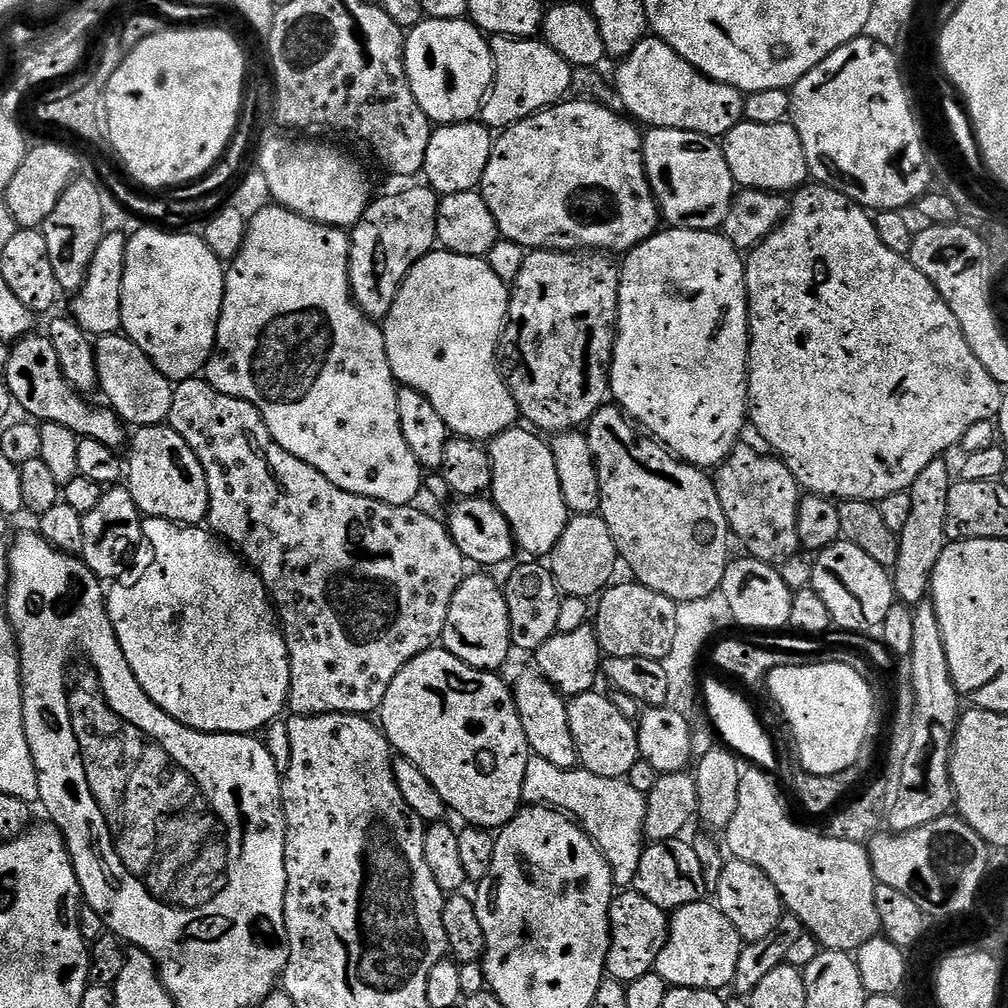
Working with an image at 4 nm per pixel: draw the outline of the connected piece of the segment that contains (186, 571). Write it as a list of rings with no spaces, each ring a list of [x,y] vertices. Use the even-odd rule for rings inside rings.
[[[145,519],[142,524],[144,530],[144,540],[146,544],[152,547],[152,565],[137,578],[133,584],[124,584],[125,582],[116,582],[107,589],[106,607],[108,609],[108,617],[114,626],[114,634],[120,643],[122,654],[126,658],[126,662],[130,666],[130,670],[134,674],[134,678],[138,682],[138,686],[142,686],[142,690],[161,708],[166,714],[170,714],[170,718],[174,718],[180,724],[184,724],[188,728],[193,728],[199,732],[235,732],[237,734],[256,734],[259,728],[264,728],[280,711],[285,711],[288,703],[288,691],[290,690],[290,658],[288,657],[288,647],[284,641],[284,630],[280,627],[280,622],[276,614],[276,609],[272,603],[272,597],[269,596],[264,583],[260,581],[260,577],[255,571],[235,551],[229,550],[211,531],[205,530],[200,526],[185,526],[183,524],[172,523],[169,520],[161,519]]]

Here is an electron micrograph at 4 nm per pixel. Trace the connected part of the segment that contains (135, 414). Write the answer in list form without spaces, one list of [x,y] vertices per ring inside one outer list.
[[[123,334],[101,336],[95,341],[95,345],[96,369],[100,379],[99,391],[104,392],[105,398],[109,400],[105,401],[110,405],[112,411],[124,421],[125,425],[132,426],[134,424],[133,426],[137,429],[152,425],[163,425],[170,414],[173,381],[164,377],[154,366],[154,362],[150,362],[150,358],[146,358],[144,351]]]

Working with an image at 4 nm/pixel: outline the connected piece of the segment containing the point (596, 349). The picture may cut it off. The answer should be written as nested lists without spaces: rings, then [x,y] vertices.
[[[532,250],[525,255],[522,271],[510,285],[508,323],[500,337],[498,367],[519,415],[523,419],[525,416],[527,423],[541,433],[559,434],[579,429],[609,399],[620,293],[620,269],[617,261],[612,260],[615,259],[608,254]]]

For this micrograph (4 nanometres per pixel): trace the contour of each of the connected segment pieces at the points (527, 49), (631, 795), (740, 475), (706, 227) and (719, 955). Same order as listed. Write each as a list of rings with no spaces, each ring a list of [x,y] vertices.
[[[494,36],[490,43],[496,73],[479,114],[479,119],[488,129],[508,129],[553,104],[561,103],[572,92],[572,65],[543,39],[518,40],[515,36]]]
[[[532,756],[526,766],[526,782],[522,782],[522,794],[525,805],[555,808],[556,811],[575,820],[584,829],[585,834],[596,843],[596,849],[606,858],[612,871],[613,885],[620,890],[632,888],[634,874],[638,874],[638,862],[642,862],[642,854],[646,847],[644,827],[648,801],[645,793],[634,790],[634,786],[630,786],[627,779],[598,778],[598,774],[590,774],[585,768],[559,768],[554,766],[554,762],[546,762],[546,758]]]
[[[747,442],[737,444],[736,449],[715,469],[714,483],[718,502],[722,502],[722,514],[726,514],[731,535],[744,543],[744,552],[773,566],[784,564],[801,551],[798,534],[799,506],[802,499],[800,484],[790,474],[788,467],[775,455],[763,456],[755,452]]]
[[[648,128],[642,139],[644,169],[663,223],[686,230],[717,231],[738,191],[730,166],[726,166],[723,147],[713,137],[694,134],[690,130]]]
[[[712,902],[691,904],[671,913],[668,941],[664,943],[662,954],[658,954],[654,970],[674,988],[724,990],[731,985],[734,970],[738,970],[741,951],[738,930],[734,930],[730,918],[722,914],[720,907]]]

